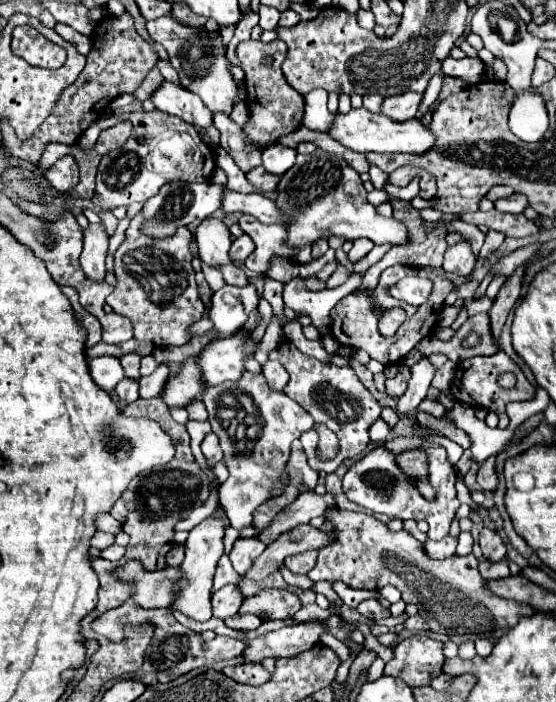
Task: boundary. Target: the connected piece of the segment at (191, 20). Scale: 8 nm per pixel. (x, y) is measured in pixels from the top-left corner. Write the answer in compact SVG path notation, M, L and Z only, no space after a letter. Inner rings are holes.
M174 4L170 14L172 14L174 20L180 20L180 24L184 24L184 26L192 26L192 28L202 28L204 22L206 22L206 18L196 16L186 4Z

